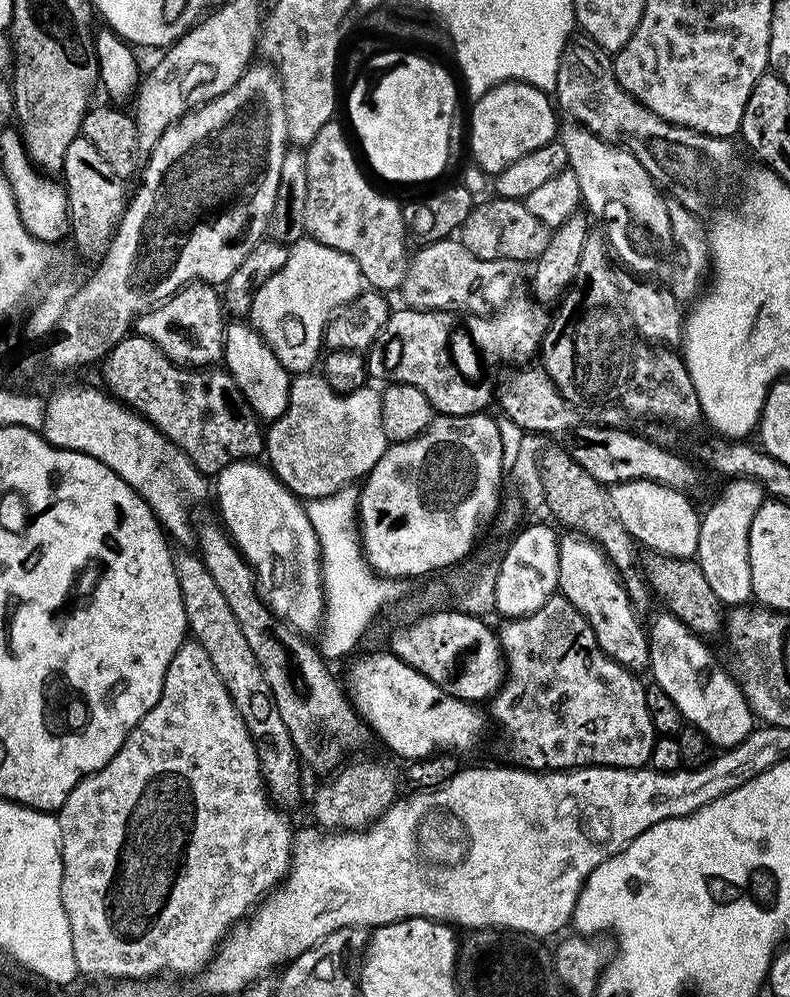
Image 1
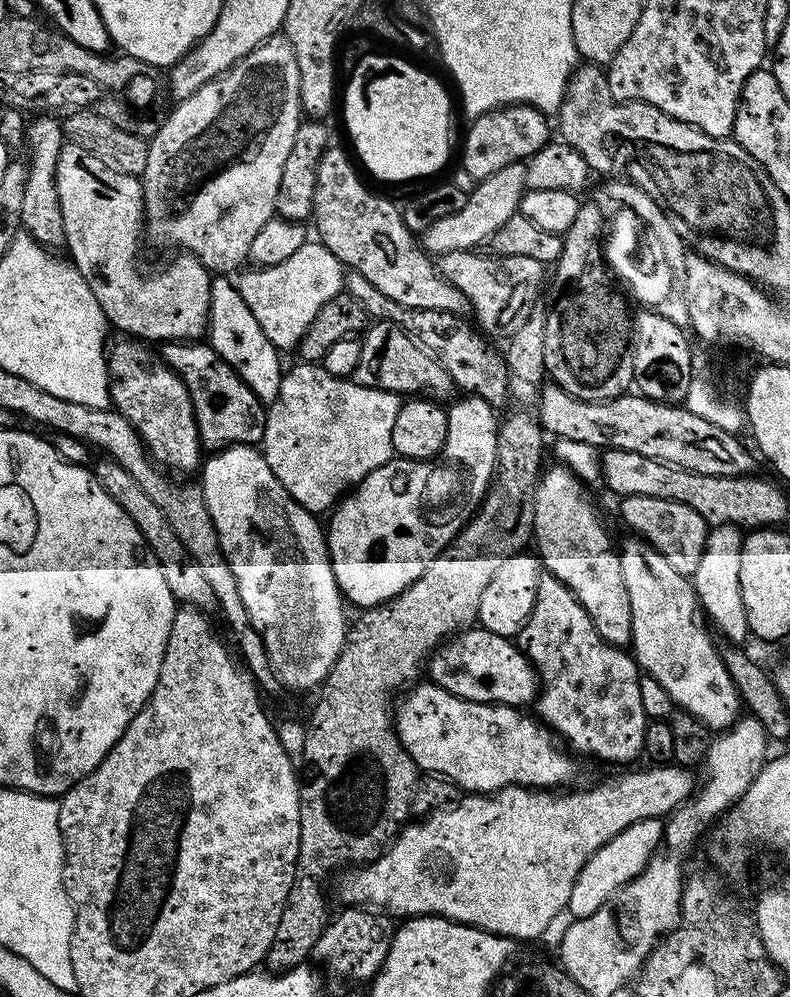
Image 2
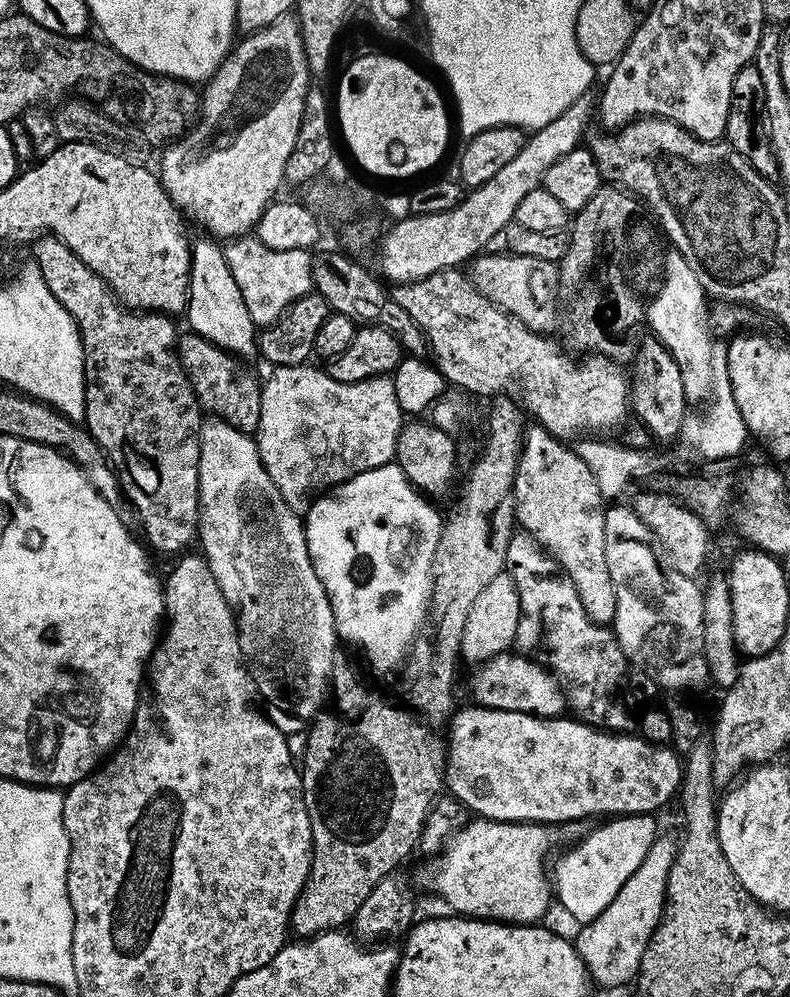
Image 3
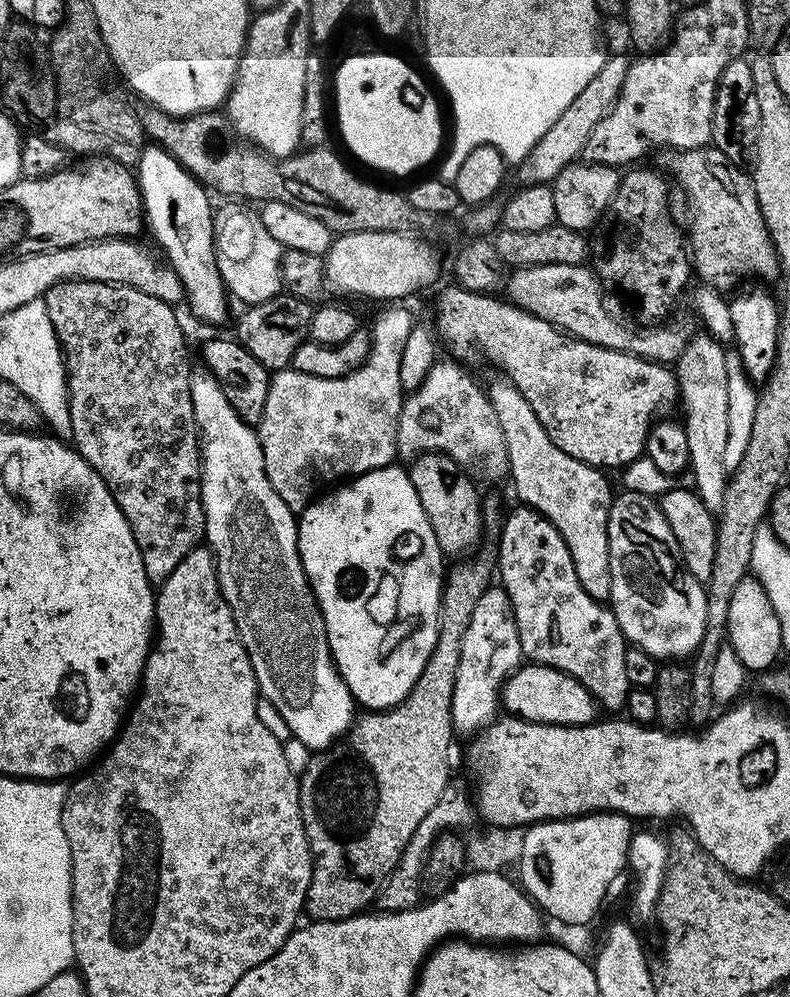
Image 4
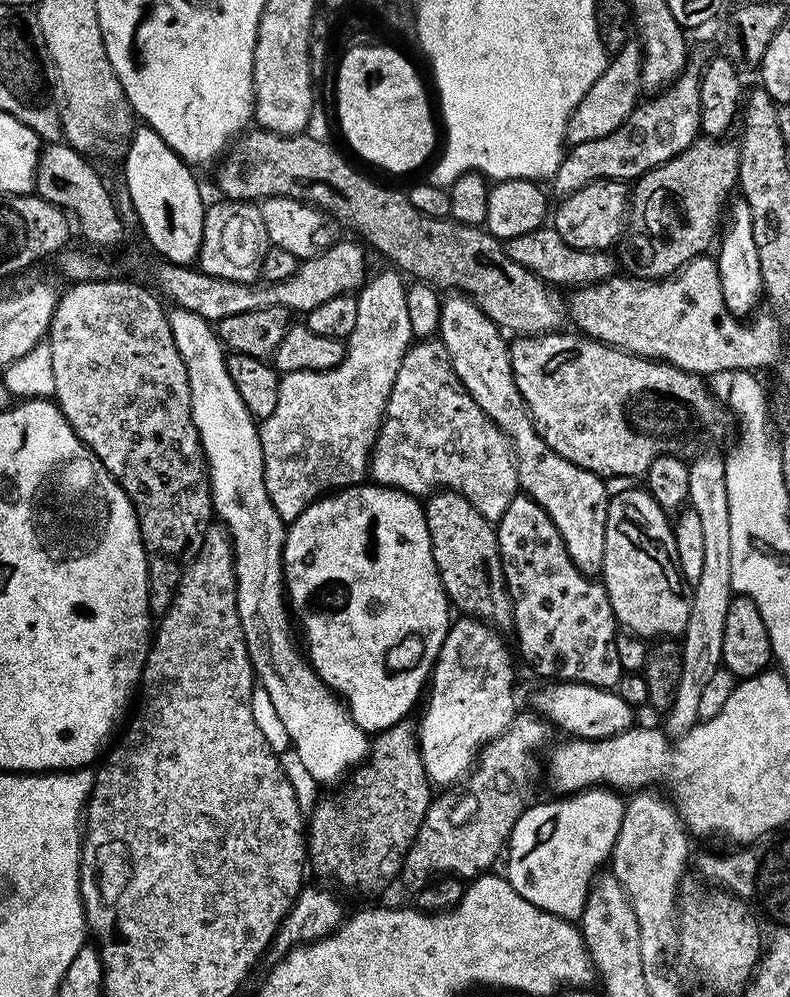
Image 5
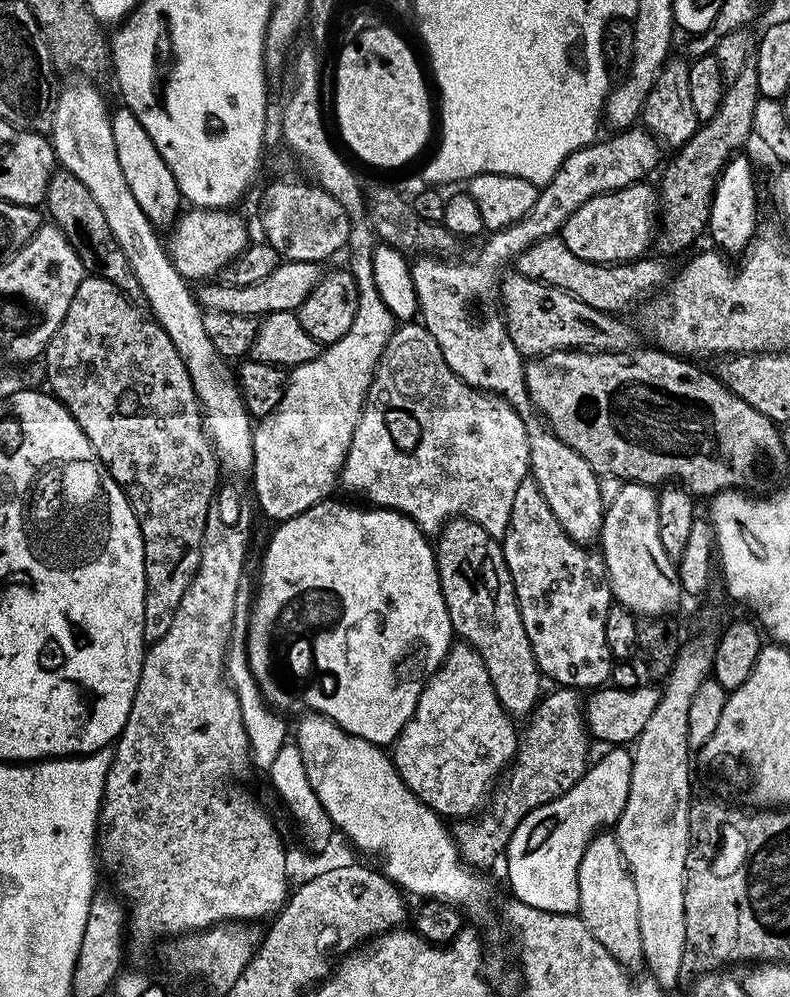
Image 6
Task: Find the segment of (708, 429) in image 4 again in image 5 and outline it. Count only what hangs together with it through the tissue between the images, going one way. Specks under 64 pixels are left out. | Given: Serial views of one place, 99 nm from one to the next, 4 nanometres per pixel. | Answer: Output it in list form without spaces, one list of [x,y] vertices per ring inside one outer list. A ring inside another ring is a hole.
[[[700,454],[689,463],[690,511],[698,514],[704,532],[704,565],[698,582],[691,585],[692,605],[690,618],[682,633],[682,678],[674,702],[666,710],[663,727],[673,737],[684,733],[700,720],[698,701],[702,699],[710,677],[722,666],[722,638],[726,630],[726,610],[734,595],[730,582],[730,502],[726,502],[725,457]],[[668,728],[669,729],[668,729]],[[672,731],[672,732],[671,732]]]

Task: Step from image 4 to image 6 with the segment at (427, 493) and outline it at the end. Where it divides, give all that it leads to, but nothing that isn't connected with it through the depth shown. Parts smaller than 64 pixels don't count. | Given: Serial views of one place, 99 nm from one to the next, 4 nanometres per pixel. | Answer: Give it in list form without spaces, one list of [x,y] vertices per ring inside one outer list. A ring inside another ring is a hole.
[[[464,516],[449,519],[438,533],[434,551],[436,553],[436,569],[440,579],[442,598],[446,602],[446,610],[450,614],[452,631],[463,643],[469,644],[486,662],[486,670],[490,674],[490,682],[498,694],[498,702],[504,707],[509,717],[527,717],[540,702],[542,689],[540,680],[542,673],[534,658],[534,650],[530,646],[530,638],[526,638],[526,626],[522,626],[522,614],[516,601],[514,582],[510,578],[510,570],[506,566],[506,558],[501,541],[497,537],[486,534],[482,526]]]

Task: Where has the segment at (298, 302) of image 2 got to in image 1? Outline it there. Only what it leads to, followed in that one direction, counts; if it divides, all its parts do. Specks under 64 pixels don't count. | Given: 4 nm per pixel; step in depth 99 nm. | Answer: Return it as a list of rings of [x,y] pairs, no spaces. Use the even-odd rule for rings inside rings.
[[[305,236],[300,242],[289,247],[286,266],[282,266],[282,270],[278,270],[278,274],[270,277],[254,294],[250,323],[270,346],[270,350],[274,350],[278,362],[289,374],[308,374],[315,369],[312,368],[315,364],[317,367],[321,359],[322,349],[325,347],[324,331],[329,320],[358,298],[365,288],[362,270],[350,254],[334,250],[312,237]]]

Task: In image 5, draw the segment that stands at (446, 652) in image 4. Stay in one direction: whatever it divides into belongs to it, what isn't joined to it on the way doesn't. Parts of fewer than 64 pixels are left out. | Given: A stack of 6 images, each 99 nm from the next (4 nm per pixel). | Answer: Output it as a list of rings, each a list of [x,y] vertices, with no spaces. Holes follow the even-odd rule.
[[[401,722],[395,724],[393,728],[388,728],[384,732],[379,733],[371,741],[370,751],[366,763],[355,769],[347,777],[345,786],[341,792],[336,792],[333,796],[321,795],[316,801],[316,807],[311,809],[310,821],[306,828],[306,856],[312,864],[321,872],[324,876],[333,876],[342,887],[348,892],[357,892],[358,895],[364,896],[367,892],[384,892],[392,884],[392,879],[401,875],[404,859],[408,851],[412,849],[412,841],[416,839],[418,830],[420,829],[420,823],[424,820],[426,810],[432,804],[434,799],[434,788],[430,783],[426,770],[424,769],[424,763],[420,757],[420,742],[418,739],[418,732],[415,727],[412,728],[408,725],[408,722]]]

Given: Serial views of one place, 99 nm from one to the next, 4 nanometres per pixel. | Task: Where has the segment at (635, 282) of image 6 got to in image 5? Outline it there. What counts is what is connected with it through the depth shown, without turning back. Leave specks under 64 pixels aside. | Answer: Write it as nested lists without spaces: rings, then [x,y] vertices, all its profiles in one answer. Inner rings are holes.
[[[551,226],[530,230],[530,234],[518,234],[518,238],[510,238],[504,244],[504,249],[510,258],[514,258],[514,262],[518,262],[518,266],[530,270],[545,284],[559,286],[561,289],[575,290],[585,288],[587,284],[601,284],[618,272],[618,260],[611,251],[591,252],[566,246],[566,242],[562,242],[562,238]]]

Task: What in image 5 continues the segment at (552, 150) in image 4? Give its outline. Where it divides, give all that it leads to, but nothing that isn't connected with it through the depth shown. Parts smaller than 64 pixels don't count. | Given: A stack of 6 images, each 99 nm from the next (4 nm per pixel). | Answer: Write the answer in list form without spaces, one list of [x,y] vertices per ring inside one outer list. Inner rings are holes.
[[[633,42],[609,59],[602,74],[594,82],[594,86],[586,90],[582,102],[578,102],[574,114],[570,114],[566,137],[569,145],[594,142],[594,138],[606,138],[606,134],[614,134],[618,126],[627,122],[632,111],[636,109],[636,105],[642,100],[640,79],[642,78],[643,53],[639,43]]]

